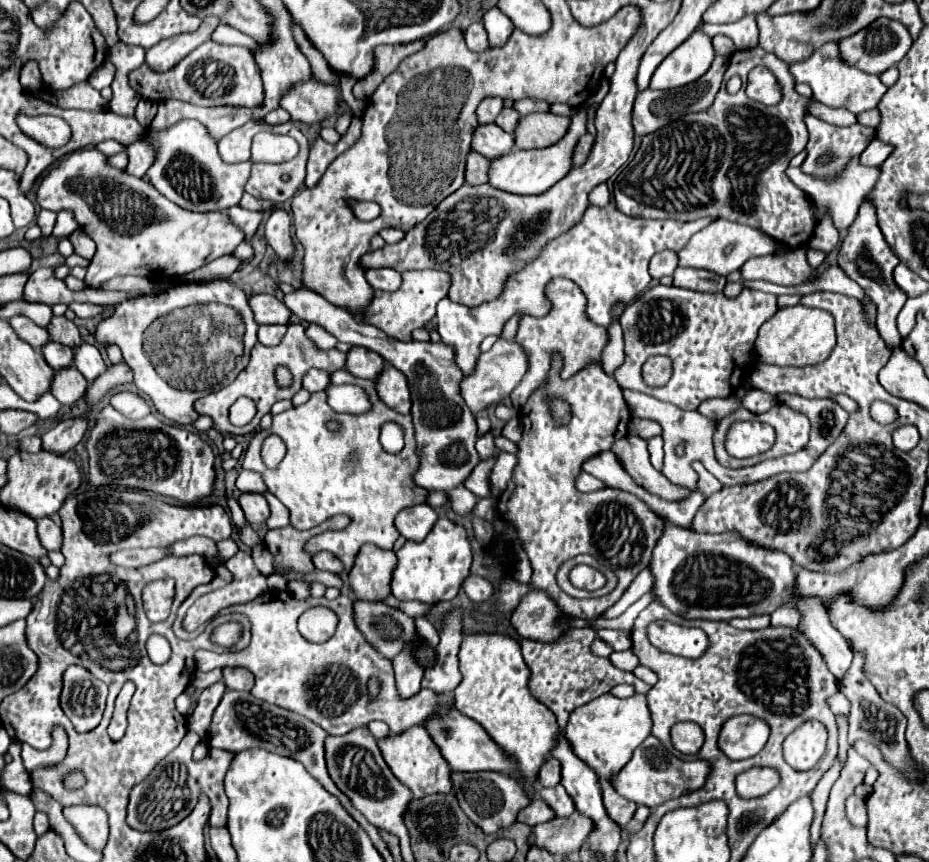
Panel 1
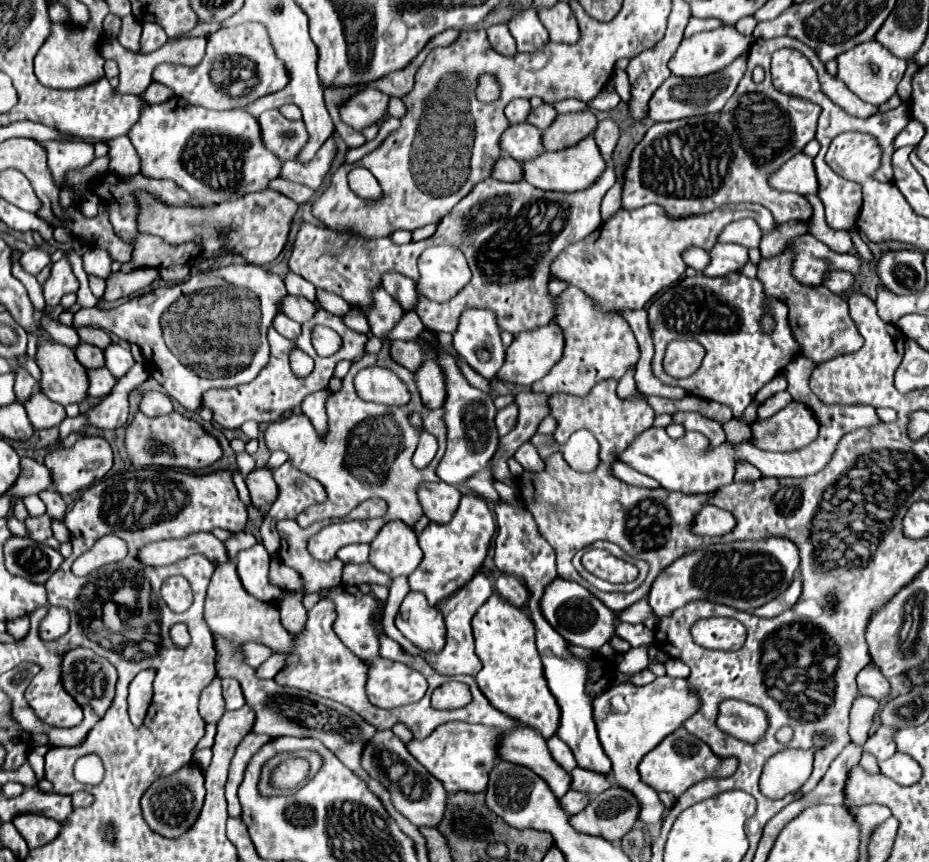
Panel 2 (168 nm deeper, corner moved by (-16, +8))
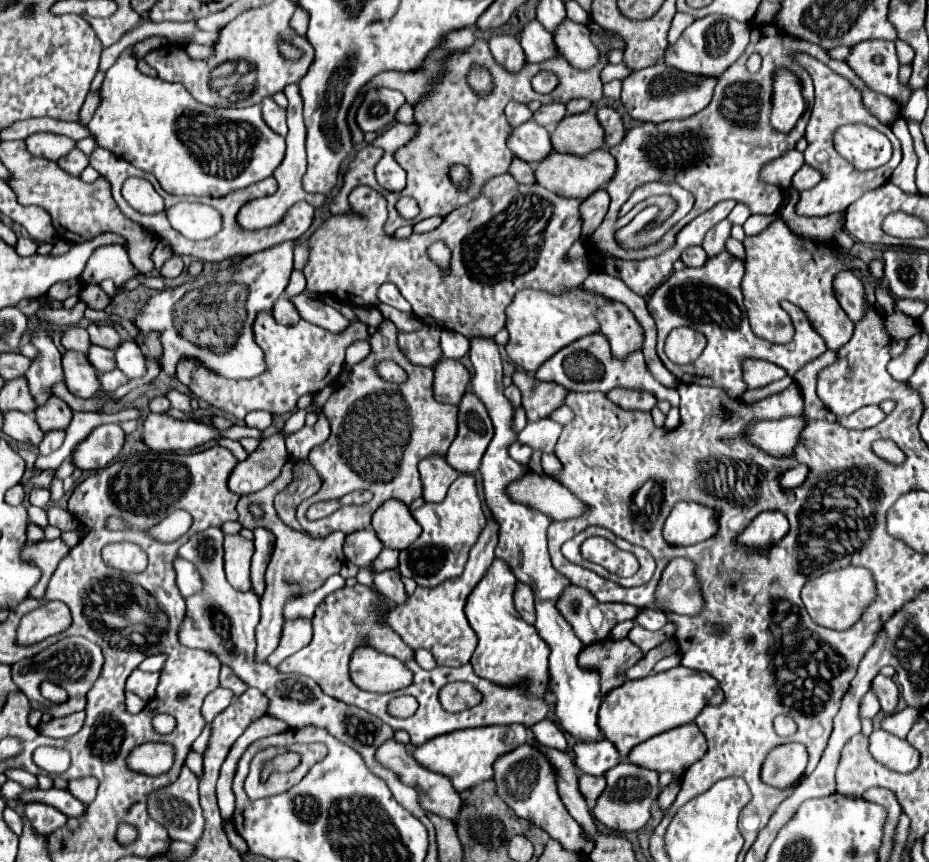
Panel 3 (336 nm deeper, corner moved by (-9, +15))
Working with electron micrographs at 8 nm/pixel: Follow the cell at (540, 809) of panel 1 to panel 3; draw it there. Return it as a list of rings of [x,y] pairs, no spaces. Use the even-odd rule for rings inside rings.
[[[583,774],[579,778],[579,790],[587,800],[597,800],[597,796],[601,796],[601,792],[605,790],[605,776]]]

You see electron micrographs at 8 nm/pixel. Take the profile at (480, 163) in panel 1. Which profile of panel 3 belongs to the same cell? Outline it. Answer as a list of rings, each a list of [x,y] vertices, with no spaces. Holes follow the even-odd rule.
[[[515,158],[515,160],[513,160],[513,164],[511,164],[511,168],[509,168],[509,174],[511,174],[517,182],[521,182],[521,184],[535,184],[535,182],[537,182],[535,176],[533,176],[533,166],[527,164],[527,162],[521,160],[521,158]]]

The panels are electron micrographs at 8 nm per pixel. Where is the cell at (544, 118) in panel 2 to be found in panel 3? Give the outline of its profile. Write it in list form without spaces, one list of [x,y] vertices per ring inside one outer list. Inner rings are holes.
[[[545,104],[545,106],[541,106],[541,108],[533,114],[533,120],[535,120],[539,126],[553,128],[555,124],[559,124],[559,122],[563,120],[565,114],[567,114],[565,104]]]

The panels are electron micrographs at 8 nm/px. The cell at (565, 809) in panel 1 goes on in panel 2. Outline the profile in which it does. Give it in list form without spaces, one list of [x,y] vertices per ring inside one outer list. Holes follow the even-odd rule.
[[[574,769],[572,771],[572,789],[588,795],[598,795],[606,791],[612,785],[612,781],[600,773],[592,773],[586,769]]]

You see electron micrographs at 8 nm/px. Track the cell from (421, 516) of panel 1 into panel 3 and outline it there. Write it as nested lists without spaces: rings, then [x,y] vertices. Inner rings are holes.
[[[433,454],[419,462],[421,482],[423,482],[423,498],[425,502],[441,502],[451,486],[451,482],[459,476],[455,468],[445,464],[445,456]]]

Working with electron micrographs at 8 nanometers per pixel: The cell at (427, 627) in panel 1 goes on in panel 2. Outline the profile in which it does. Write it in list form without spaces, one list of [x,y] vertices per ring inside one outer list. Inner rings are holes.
[[[410,591],[396,615],[396,627],[414,643],[422,655],[442,651],[444,647],[444,617],[436,607],[428,605],[424,595]]]

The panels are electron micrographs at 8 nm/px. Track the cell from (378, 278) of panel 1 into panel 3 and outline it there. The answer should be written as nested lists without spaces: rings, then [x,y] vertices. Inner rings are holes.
[[[383,284],[379,288],[379,302],[385,302],[389,306],[395,306],[403,312],[411,312],[411,304],[401,296],[399,288],[395,284]]]

